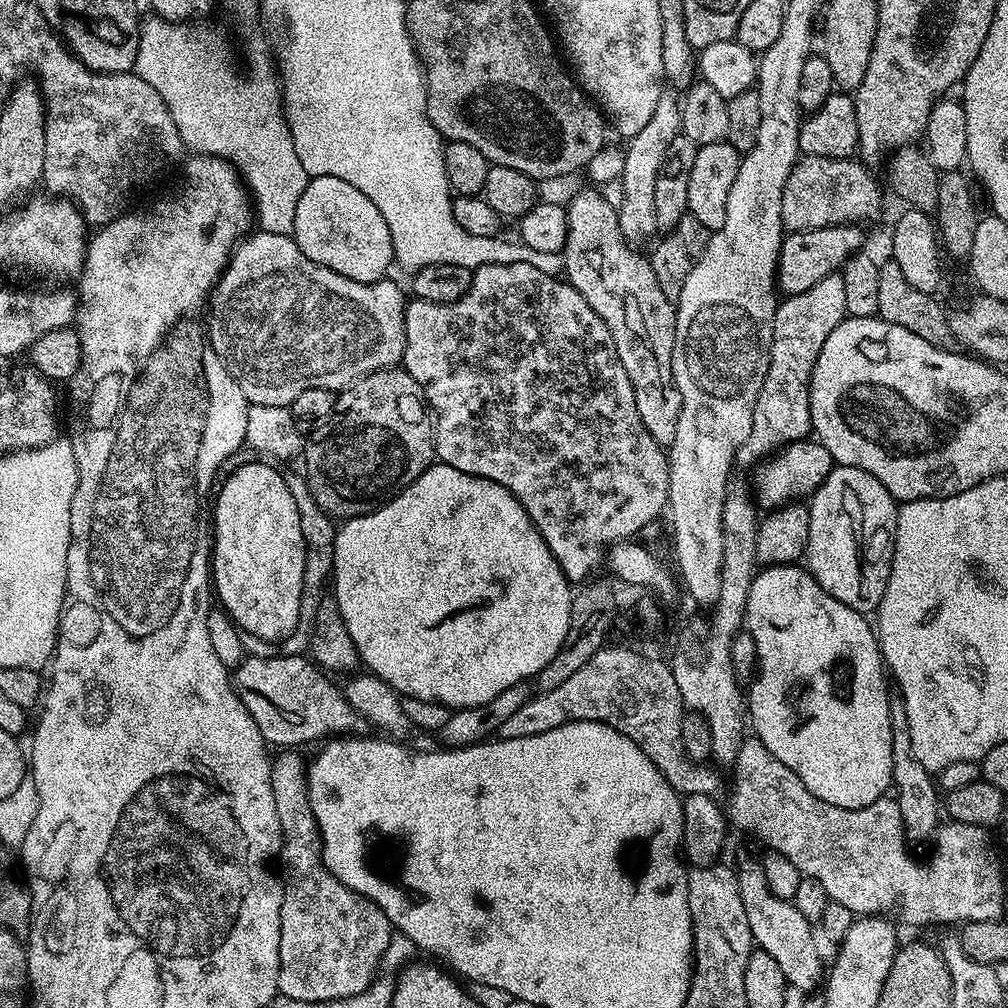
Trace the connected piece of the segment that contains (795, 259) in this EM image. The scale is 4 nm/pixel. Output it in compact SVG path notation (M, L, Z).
M838 224L834 228L807 228L805 232L788 232L780 242L776 263L776 286L785 297L797 296L822 278L839 273L842 265L865 247L860 224Z

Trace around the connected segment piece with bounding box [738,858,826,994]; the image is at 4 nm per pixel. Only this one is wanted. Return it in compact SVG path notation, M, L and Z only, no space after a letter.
M759 859L744 860L740 868L738 879L742 906L746 906L746 922L750 922L755 947L770 954L770 958L778 962L791 987L802 990L805 994L815 993L825 979L826 964L820 961L820 948L812 933L813 921L805 918L791 900L783 900L772 893Z

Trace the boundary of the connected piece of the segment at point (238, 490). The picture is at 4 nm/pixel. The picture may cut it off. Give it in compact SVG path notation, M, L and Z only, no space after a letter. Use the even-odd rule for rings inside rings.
M260 462L264 464L244 464L241 468L236 468L232 472L232 476L228 476L224 480L224 485L219 485L218 491L214 496L214 543L210 548L210 576L214 581L214 592L220 595L223 611L227 612L236 623L241 633L247 634L249 637L257 636L260 640L274 640L274 642L284 641L288 635L294 632L298 626L299 599L302 598L303 588L303 566L306 562L306 550L304 549L304 540L302 536L301 523L299 521L297 503L290 494L290 489L284 481L285 473L279 471L276 467L268 462Z

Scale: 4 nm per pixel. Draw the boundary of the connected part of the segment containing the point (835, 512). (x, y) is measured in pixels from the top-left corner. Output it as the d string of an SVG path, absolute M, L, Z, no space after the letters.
M836 466L810 496L810 538L803 554L808 573L838 602L850 606L856 612L875 613L882 602L886 582L890 578L892 547L896 541L896 509L898 501L888 493L886 486L861 468Z

